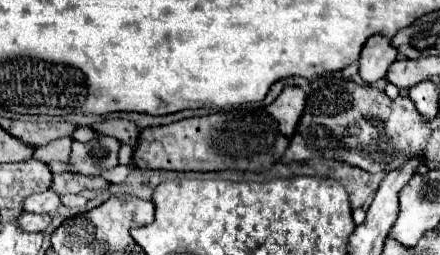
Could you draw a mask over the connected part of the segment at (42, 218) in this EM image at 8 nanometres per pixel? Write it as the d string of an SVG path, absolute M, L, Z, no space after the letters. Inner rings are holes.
M23 212L19 218L19 228L27 230L27 232L43 232L51 222L49 214L29 214Z

